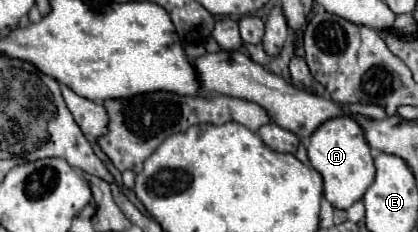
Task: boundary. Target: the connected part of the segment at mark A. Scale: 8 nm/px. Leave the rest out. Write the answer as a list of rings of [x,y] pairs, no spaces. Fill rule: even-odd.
[[[348,115],[328,119],[312,133],[308,143],[308,159],[312,167],[322,175],[324,197],[332,203],[334,209],[346,211],[350,205],[364,197],[366,189],[374,181],[374,161],[370,155],[370,147],[364,139],[364,131]]]

